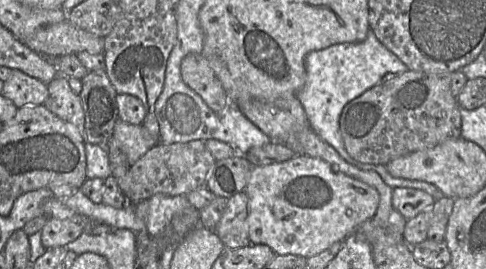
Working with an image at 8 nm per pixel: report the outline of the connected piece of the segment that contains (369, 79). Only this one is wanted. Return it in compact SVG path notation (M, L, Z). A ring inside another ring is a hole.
M369 30L362 42L341 43L326 49L313 51L305 58L306 80L303 87L296 93L301 103L310 128L327 144L333 147L349 164L363 171L374 171L391 188L414 188L423 190L436 199L441 197L440 190L431 183L409 180L392 176L384 165L360 163L349 156L339 129L339 119L345 105L359 97L368 89L379 84L385 77L408 71L407 66L391 51L389 51Z

